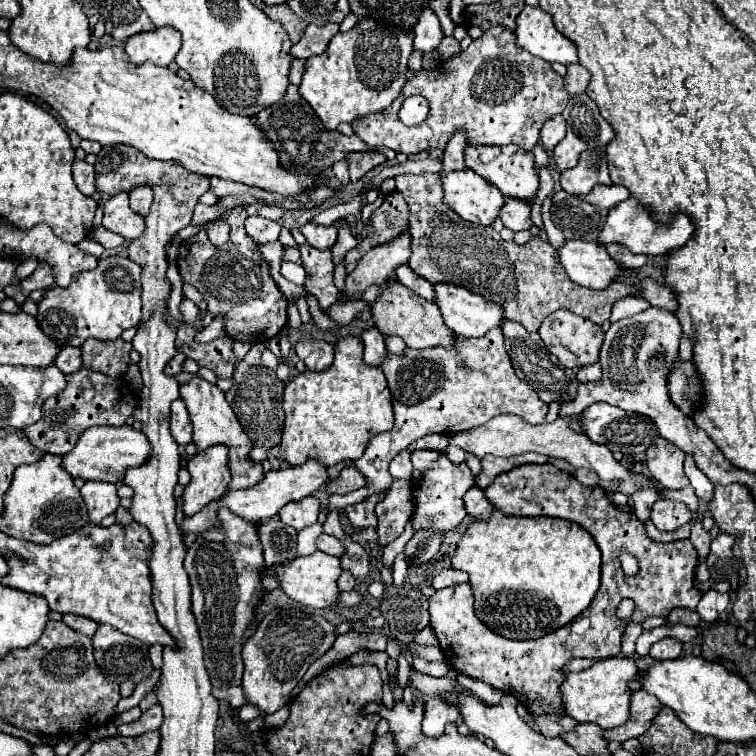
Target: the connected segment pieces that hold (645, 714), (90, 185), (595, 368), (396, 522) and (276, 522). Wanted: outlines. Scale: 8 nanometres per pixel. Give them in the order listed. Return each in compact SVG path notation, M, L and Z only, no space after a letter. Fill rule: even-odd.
M637 690L633 692L633 698L631 698L631 718L629 722L625 722L623 726L619 728L611 728L611 730L605 730L603 736L611 742L611 740L617 740L617 742L625 742L629 738L637 738L641 736L647 728L651 728L651 722L655 718L655 714L663 708L663 704L659 700L655 700L655 696L647 694L645 690Z
M75 160L73 162L73 180L85 196L91 196L93 192L97 192L97 188L95 188L95 170L85 160Z
M600 364L583 366L583 368L577 372L577 380L579 380L579 382L593 382L593 380L599 380L599 378L601 378Z
M393 480L393 486L385 494L381 502L375 506L377 516L377 540L379 544L393 542L409 522L413 512L411 502L411 482L409 480Z
M277 516L267 520L257 528L265 566L281 564L285 560L293 560L297 556L297 530L283 524Z

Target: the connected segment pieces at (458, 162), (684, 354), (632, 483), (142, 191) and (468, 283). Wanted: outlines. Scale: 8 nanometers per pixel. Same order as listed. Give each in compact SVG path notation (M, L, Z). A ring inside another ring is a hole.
M457 130L455 138L451 138L451 142L447 142L447 148L443 152L443 172L463 170L465 168L465 162L463 162L463 148L467 146L465 136L467 134Z
M682 336L679 345L679 361L686 362L691 359L693 352L693 342L686 336Z
M503 414L503 416L495 416L493 420L489 420L483 426L471 428L467 432L451 434L449 436L449 444L455 444L455 446L463 448L465 452L475 454L477 458L483 458L485 454L493 454L493 456L515 456L515 454L523 454L523 452L539 452L539 454L545 454L545 456L563 458L573 468L587 468L591 472L597 472L599 486L605 492L609 492L611 482L615 482L617 490L623 492L623 494L627 494L627 496L635 494L635 490L641 488L641 486L653 486L655 488L655 480L653 478L649 478L645 474L631 472L627 466L623 466L621 462L617 462L611 456L611 450L607 446L591 442L585 434L573 432L569 428L569 418L557 418L553 424L531 426L531 424L525 424L523 418L519 418L517 414Z
M137 186L135 190L129 192L129 198L131 198L131 208L141 214L141 216L147 216L149 210L151 210L151 202L153 202L153 194L151 194L151 188L149 186Z
M401 174L395 182L411 208L409 268L433 284L447 282L481 294L503 306L505 316L525 326L529 332L537 332L541 322L555 310L571 310L595 324L603 324L611 314L613 302L633 294L633 288L621 282L611 282L607 290L591 290L571 282L557 262L555 248L551 242L543 240L541 234L519 246L513 240L505 242L493 226L475 226L459 218L459 214L441 200L443 188L439 174Z

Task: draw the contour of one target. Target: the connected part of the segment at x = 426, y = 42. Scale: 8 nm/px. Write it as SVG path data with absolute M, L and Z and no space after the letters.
M425 8L417 26L415 26L415 50L421 52L433 52L439 48L443 40L443 30L437 20L437 16L431 12L431 8Z

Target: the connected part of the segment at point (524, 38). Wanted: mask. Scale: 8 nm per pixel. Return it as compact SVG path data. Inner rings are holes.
M525 6L521 10L517 16L515 38L523 50L547 62L561 62L565 66L577 62L577 46L553 26L551 16L541 8Z

